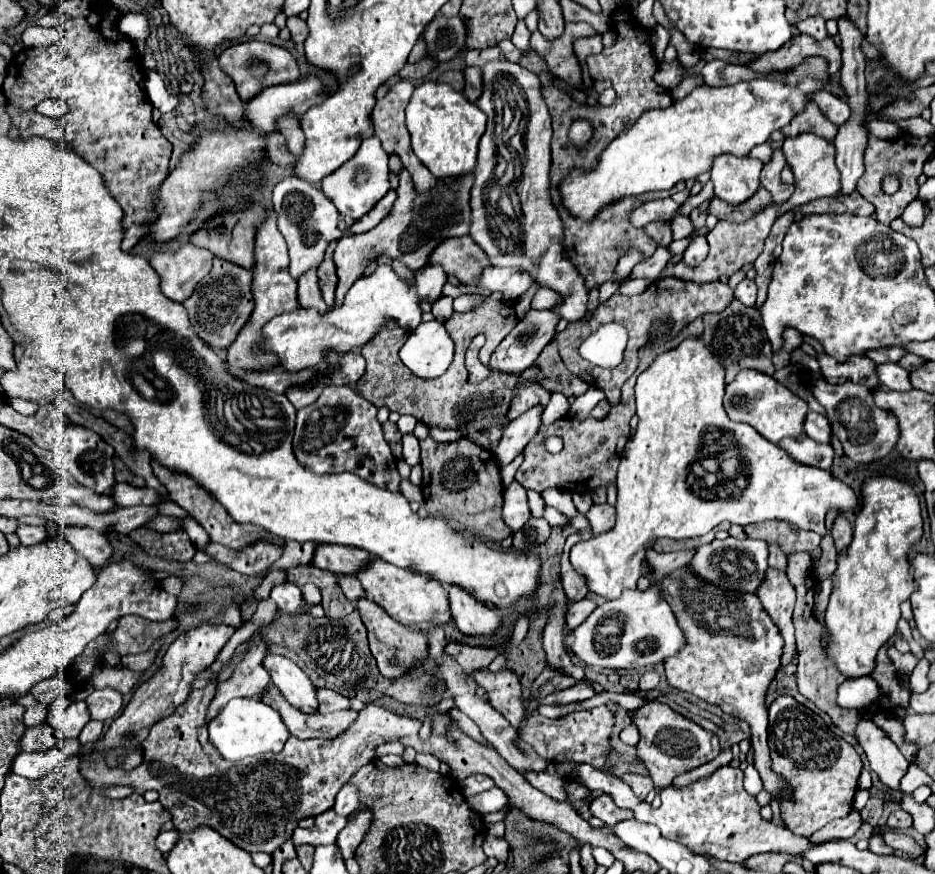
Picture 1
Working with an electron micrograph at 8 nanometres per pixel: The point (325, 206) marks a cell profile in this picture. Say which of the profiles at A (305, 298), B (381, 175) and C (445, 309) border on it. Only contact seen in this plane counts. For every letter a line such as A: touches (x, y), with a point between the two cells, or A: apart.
A: touches (306, 272)
B: touches (330, 200)
C: apart

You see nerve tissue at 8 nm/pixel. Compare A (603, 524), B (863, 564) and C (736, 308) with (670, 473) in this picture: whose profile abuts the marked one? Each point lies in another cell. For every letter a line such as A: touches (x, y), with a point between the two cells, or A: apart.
A: touches (613, 524)
B: touches (860, 504)
C: touches (716, 358)

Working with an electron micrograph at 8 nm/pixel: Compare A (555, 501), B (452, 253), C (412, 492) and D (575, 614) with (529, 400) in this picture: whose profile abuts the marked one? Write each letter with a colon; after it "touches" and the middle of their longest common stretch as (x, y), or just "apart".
A: apart
B: apart
C: apart
D: apart

